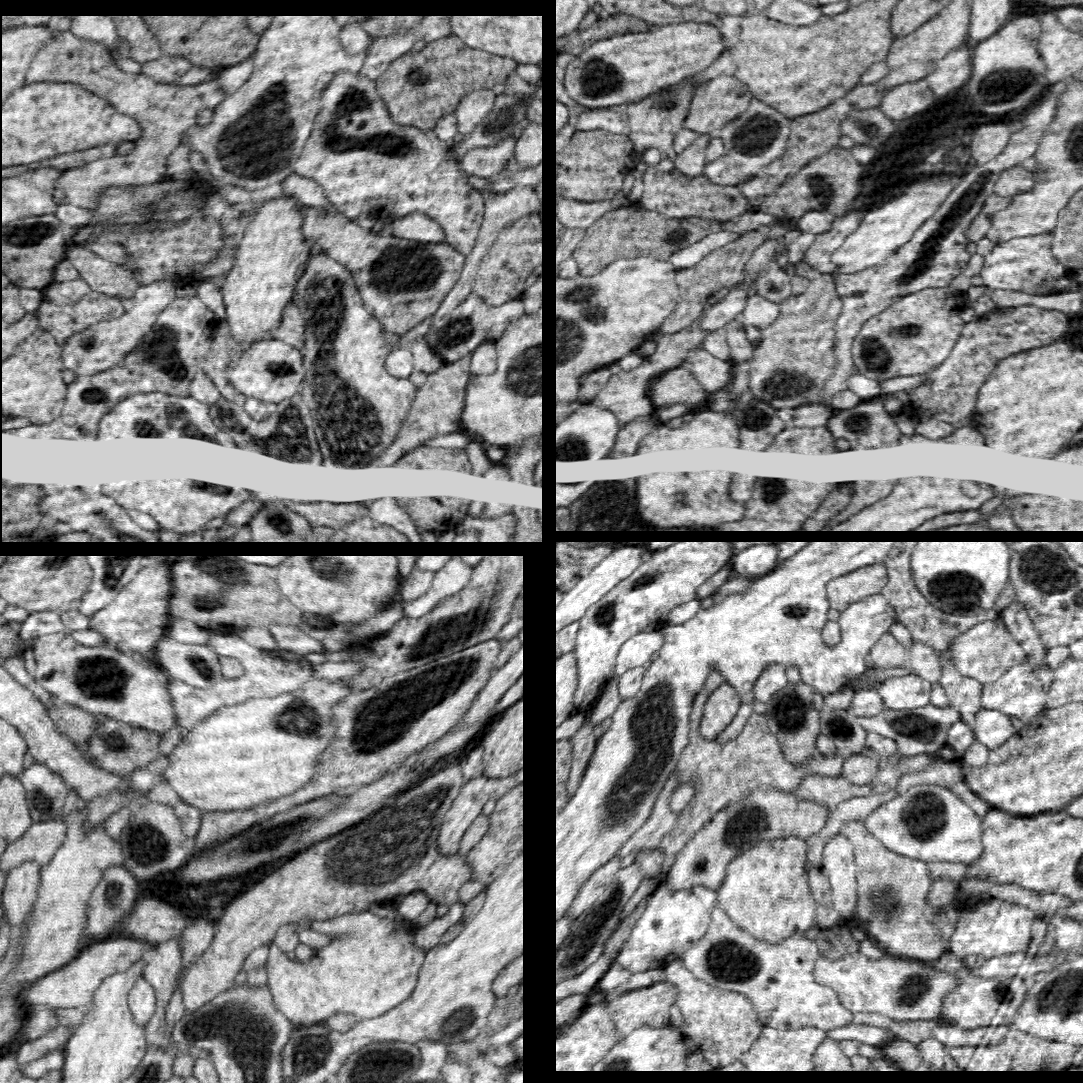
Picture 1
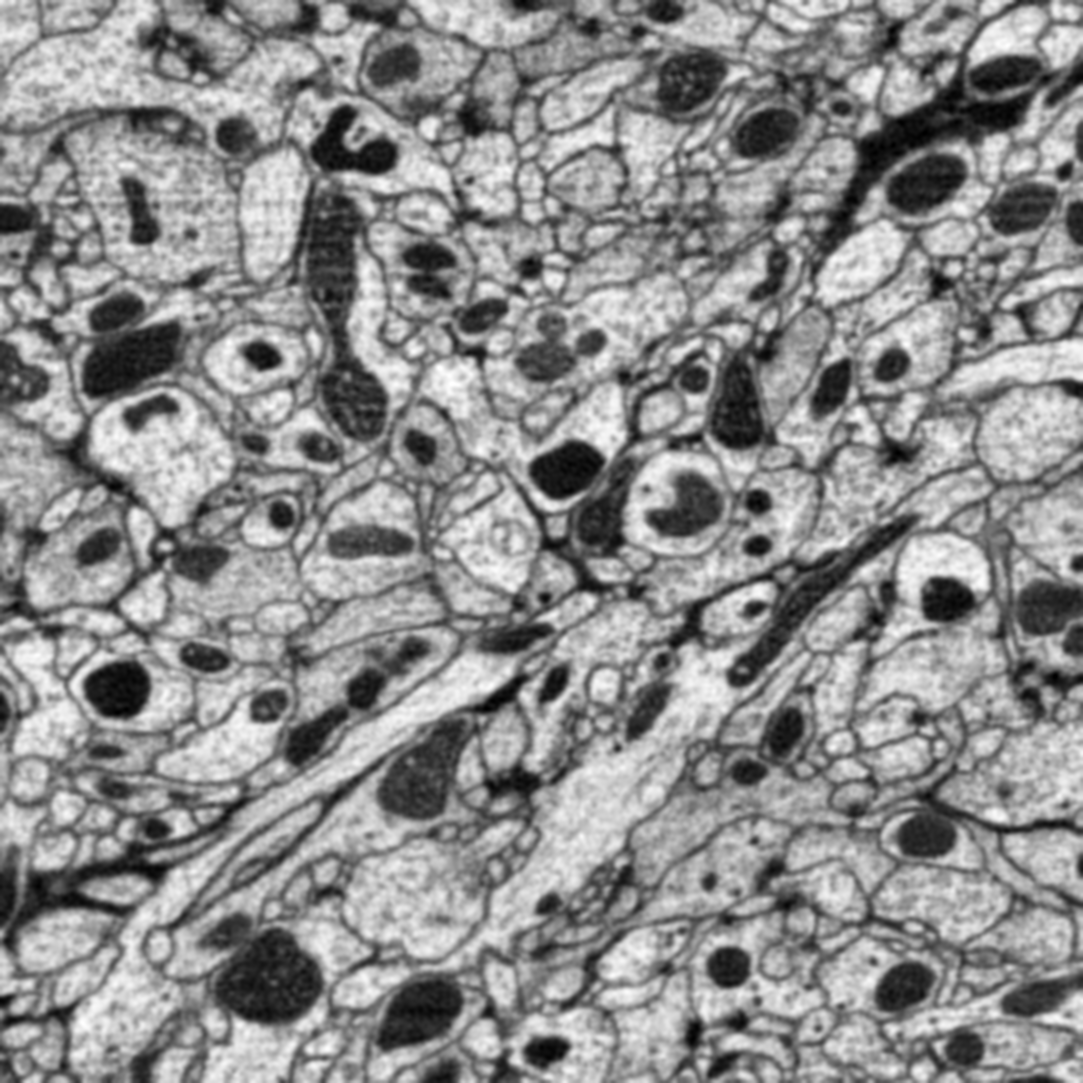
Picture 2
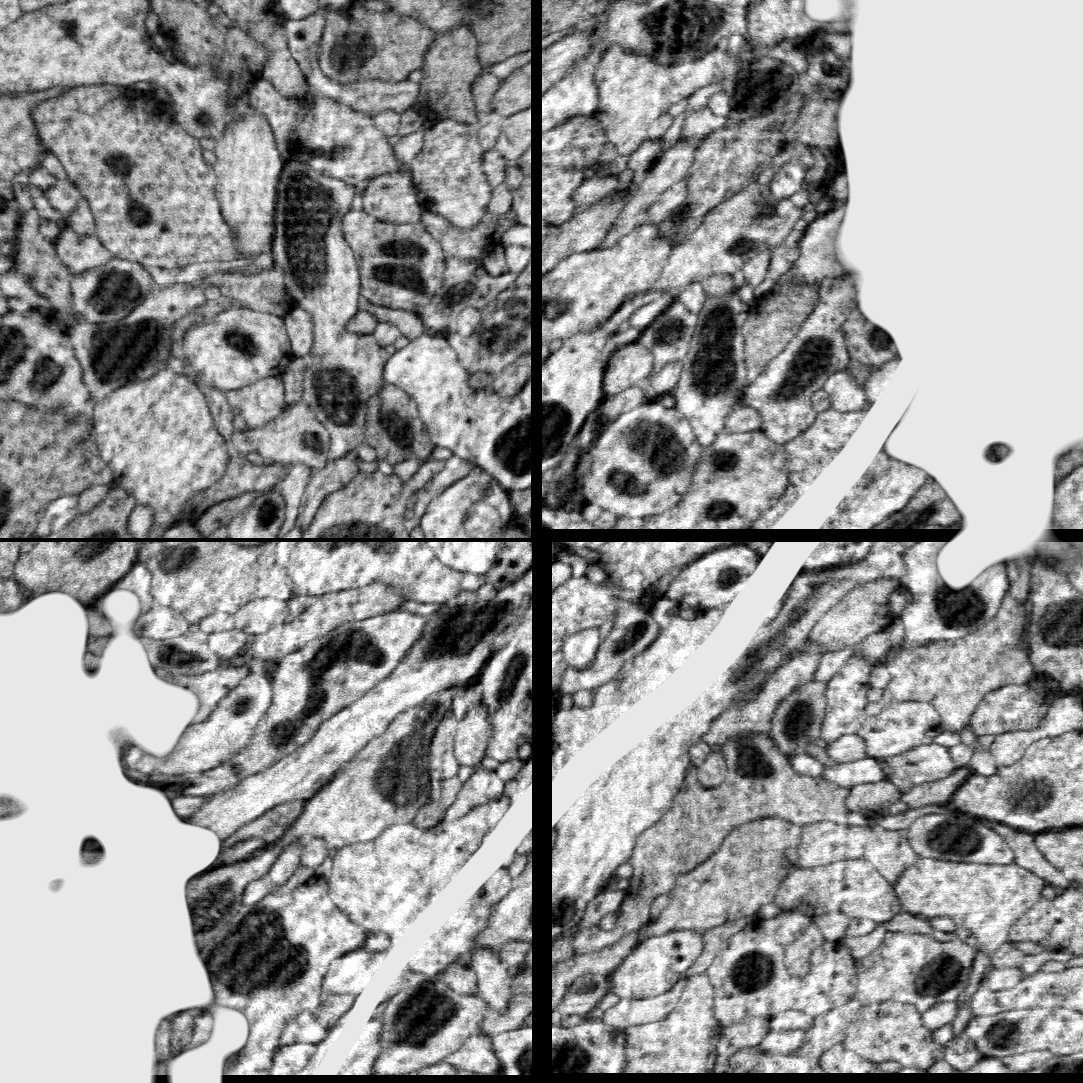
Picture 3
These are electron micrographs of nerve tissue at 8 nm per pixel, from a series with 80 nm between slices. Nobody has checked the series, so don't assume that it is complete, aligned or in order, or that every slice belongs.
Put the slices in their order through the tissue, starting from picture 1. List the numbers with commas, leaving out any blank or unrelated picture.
1, 2, 3

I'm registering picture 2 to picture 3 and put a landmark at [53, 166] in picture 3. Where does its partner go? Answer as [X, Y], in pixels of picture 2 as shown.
[70, 186]

